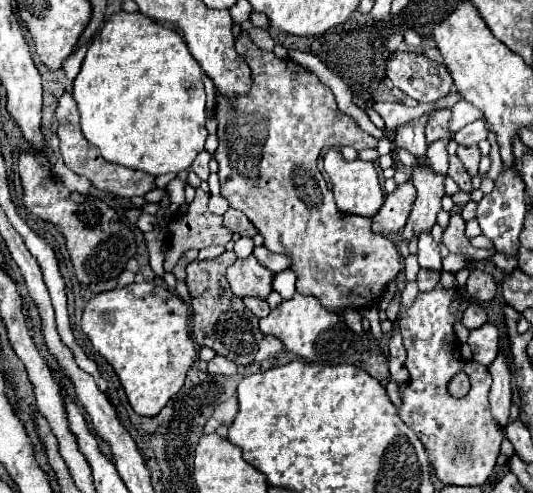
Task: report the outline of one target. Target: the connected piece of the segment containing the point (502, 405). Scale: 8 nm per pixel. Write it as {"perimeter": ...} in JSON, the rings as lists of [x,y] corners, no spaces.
{"perimeter":[[[499,353],[493,365],[487,367],[487,371],[493,377],[493,385],[489,391],[489,403],[491,403],[491,413],[495,421],[505,427],[505,421],[509,421],[509,407],[511,407],[511,369],[507,365],[505,353]]]}

